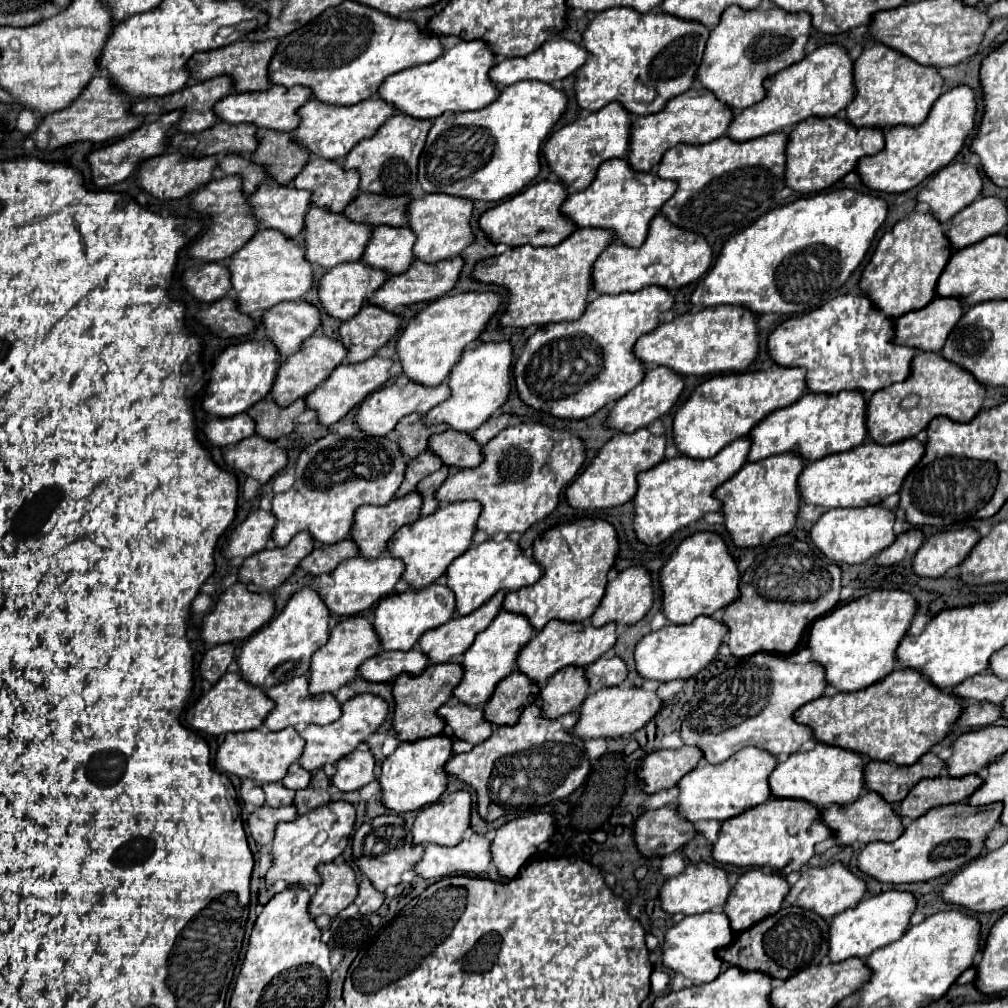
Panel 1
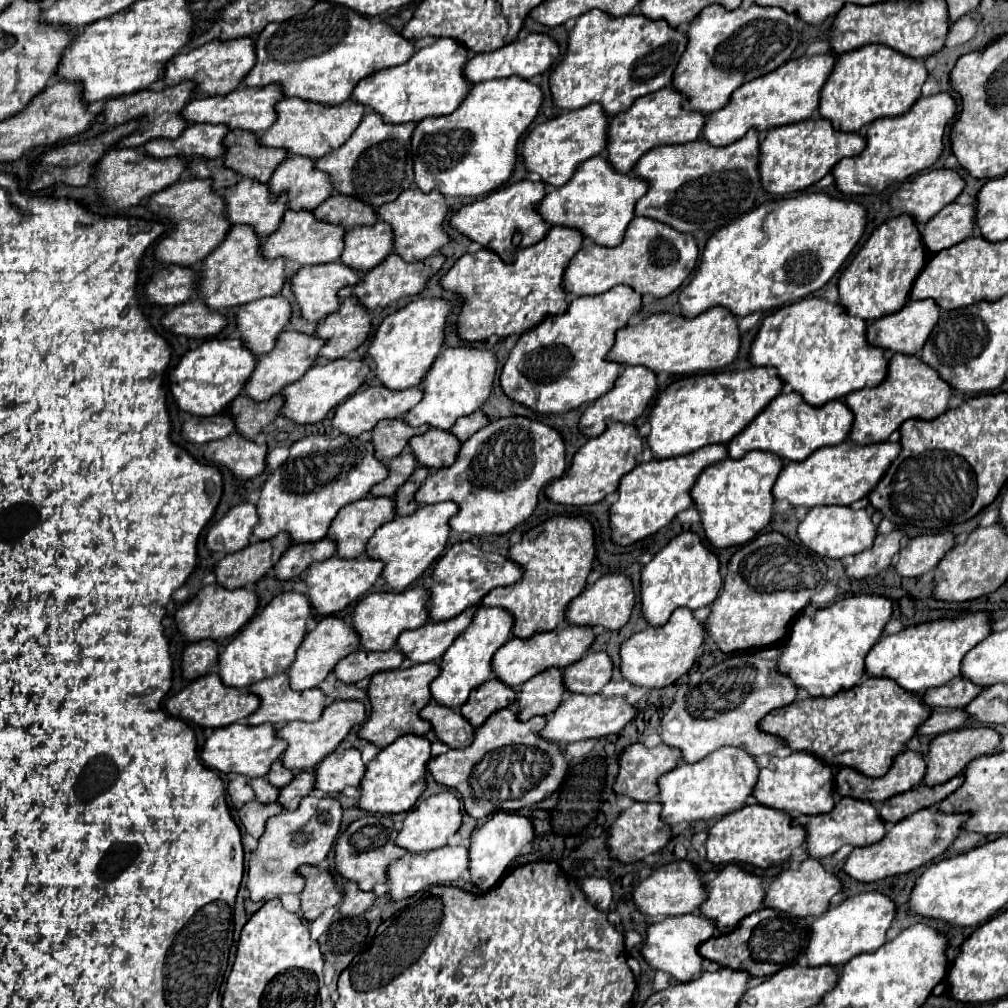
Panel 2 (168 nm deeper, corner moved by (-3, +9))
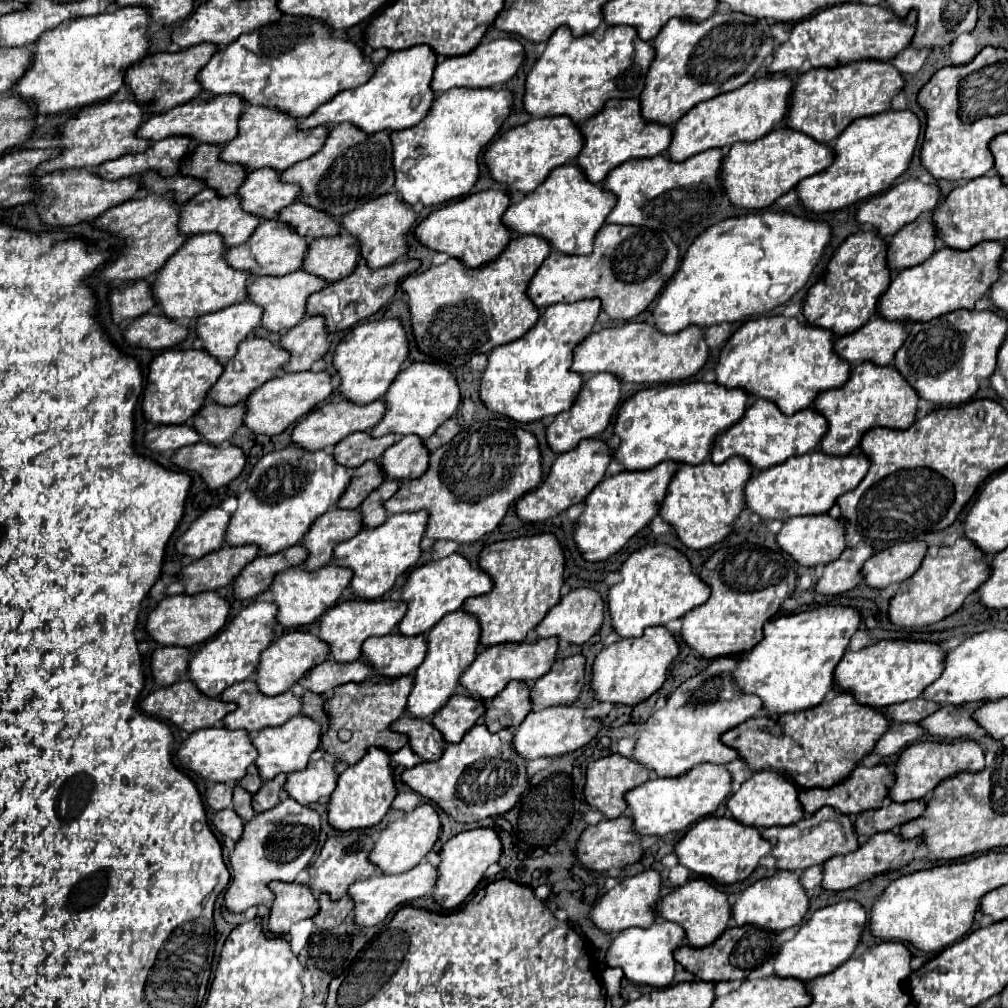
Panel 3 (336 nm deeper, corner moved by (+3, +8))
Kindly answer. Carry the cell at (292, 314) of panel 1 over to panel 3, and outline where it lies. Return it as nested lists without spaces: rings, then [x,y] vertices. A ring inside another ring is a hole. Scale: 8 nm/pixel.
[[[246,300],[224,310],[198,318],[196,332],[204,340],[204,350],[212,352],[222,364],[232,360],[244,342],[262,322],[262,306]]]

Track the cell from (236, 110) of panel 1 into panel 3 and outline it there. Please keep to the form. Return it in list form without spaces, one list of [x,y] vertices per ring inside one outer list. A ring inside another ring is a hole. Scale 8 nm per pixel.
[[[212,96],[210,100],[204,98],[194,98],[192,102],[186,102],[182,106],[176,106],[168,112],[152,114],[146,124],[142,124],[142,136],[148,136],[148,140],[162,140],[168,136],[190,136],[198,142],[208,142],[208,144],[228,144],[238,136],[238,120],[242,116],[242,108],[246,102],[242,96]]]

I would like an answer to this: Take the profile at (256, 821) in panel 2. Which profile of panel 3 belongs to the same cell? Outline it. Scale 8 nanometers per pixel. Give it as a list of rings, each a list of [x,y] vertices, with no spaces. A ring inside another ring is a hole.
[[[226,808],[226,810],[216,812],[216,816],[214,816],[214,826],[216,826],[222,834],[226,834],[226,836],[230,836],[234,842],[238,842],[238,840],[242,838],[242,832],[244,832],[246,822],[244,822],[232,808]]]

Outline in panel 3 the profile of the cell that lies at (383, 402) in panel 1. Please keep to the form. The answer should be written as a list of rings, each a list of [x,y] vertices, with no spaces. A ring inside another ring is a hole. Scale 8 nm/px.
[[[338,400],[338,402],[324,402],[318,408],[314,408],[306,418],[302,418],[294,432],[292,432],[292,440],[308,450],[326,450],[332,448],[334,444],[338,444],[340,440],[344,440],[346,436],[358,432],[358,430],[372,430],[386,414],[386,404],[384,400],[378,402],[370,402],[370,404],[352,404],[350,400]]]

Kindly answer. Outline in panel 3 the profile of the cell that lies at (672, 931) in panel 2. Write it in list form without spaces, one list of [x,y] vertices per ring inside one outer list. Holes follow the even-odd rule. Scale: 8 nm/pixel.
[[[656,920],[650,928],[628,928],[620,936],[616,936],[606,954],[606,964],[610,968],[620,968],[630,982],[666,988],[672,984],[676,974],[674,950],[684,942],[686,942],[684,928],[680,928],[676,922]]]

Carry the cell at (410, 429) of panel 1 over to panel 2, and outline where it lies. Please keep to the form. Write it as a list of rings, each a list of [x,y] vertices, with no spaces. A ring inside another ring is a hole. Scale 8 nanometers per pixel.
[[[402,419],[380,421],[372,429],[372,445],[374,445],[376,457],[380,461],[388,461],[388,459],[400,455],[400,451],[406,449],[408,441],[418,433],[420,433],[418,429],[412,429],[412,427],[404,425]]]

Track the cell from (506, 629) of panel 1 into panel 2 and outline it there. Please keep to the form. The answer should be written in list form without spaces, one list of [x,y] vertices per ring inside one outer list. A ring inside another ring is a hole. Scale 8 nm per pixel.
[[[478,607],[472,615],[468,629],[464,629],[440,661],[440,675],[430,683],[432,699],[444,703],[446,707],[462,707],[470,691],[482,685],[492,675],[492,657],[494,653],[510,639],[512,635],[512,615],[500,607]]]

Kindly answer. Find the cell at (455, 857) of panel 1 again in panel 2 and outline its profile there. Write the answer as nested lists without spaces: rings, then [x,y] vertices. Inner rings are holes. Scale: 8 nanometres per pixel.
[[[440,847],[432,853],[404,855],[402,859],[388,865],[388,895],[392,901],[402,901],[422,891],[426,885],[442,885],[460,879],[468,871],[468,849],[466,847]]]

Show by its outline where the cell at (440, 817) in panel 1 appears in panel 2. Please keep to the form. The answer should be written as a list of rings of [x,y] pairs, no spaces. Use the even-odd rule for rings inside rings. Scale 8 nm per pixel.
[[[444,791],[438,795],[432,795],[424,801],[418,801],[406,815],[404,827],[396,837],[396,845],[406,849],[408,853],[428,853],[438,847],[446,845],[446,839],[458,831],[462,823],[462,805],[460,799],[452,791]]]

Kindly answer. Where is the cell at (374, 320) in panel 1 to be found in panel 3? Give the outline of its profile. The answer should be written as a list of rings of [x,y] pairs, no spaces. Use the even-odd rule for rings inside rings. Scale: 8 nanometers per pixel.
[[[306,316],[306,320],[288,330],[280,342],[292,354],[292,360],[284,366],[284,372],[310,370],[312,364],[324,358],[330,350],[330,332],[326,318]]]

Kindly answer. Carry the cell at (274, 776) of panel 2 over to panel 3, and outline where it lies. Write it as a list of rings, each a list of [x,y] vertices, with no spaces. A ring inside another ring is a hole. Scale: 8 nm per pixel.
[[[250,766],[250,772],[244,776],[244,780],[240,782],[248,792],[252,792],[252,794],[256,794],[260,788],[262,788],[262,784],[264,784],[264,780],[260,778],[260,774],[258,774],[258,768],[256,766]]]

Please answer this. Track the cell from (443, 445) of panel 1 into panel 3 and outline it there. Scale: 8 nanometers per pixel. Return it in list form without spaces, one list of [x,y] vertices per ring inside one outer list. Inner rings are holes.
[[[404,436],[382,454],[382,466],[388,480],[410,480],[426,472],[430,450],[418,436]]]

